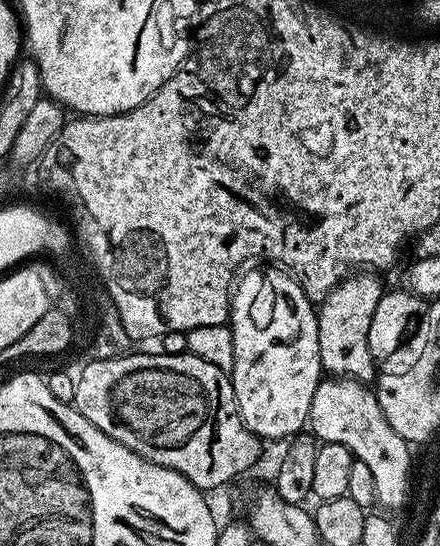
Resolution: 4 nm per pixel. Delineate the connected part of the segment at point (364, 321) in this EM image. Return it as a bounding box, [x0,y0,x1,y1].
[317,270,383,382]

